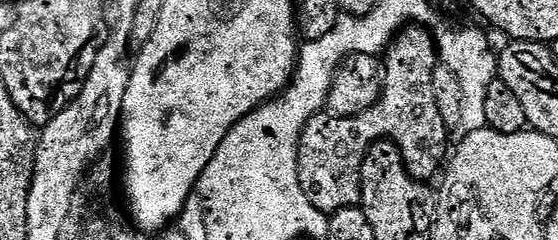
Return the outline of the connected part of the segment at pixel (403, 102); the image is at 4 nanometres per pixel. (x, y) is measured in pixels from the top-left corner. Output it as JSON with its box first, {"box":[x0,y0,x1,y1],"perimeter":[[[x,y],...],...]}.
{"box":[297,24,449,216],"perimeter":[[[408,24],[386,46],[385,73],[381,78],[379,98],[369,109],[360,114],[354,114],[351,118],[339,118],[335,114],[320,112],[314,114],[307,121],[299,137],[297,168],[299,169],[299,183],[305,192],[305,196],[309,196],[309,204],[313,204],[313,208],[317,208],[321,213],[330,216],[337,210],[359,206],[361,200],[361,184],[359,183],[361,180],[361,164],[365,152],[375,142],[386,140],[394,143],[396,149],[403,154],[403,167],[421,183],[426,183],[427,178],[433,177],[435,173],[437,173],[436,175],[440,173],[441,167],[449,154],[449,146],[447,150],[449,128],[441,120],[441,116],[437,112],[437,104],[433,100],[431,80],[436,65],[437,47],[432,31],[426,26]]]}

